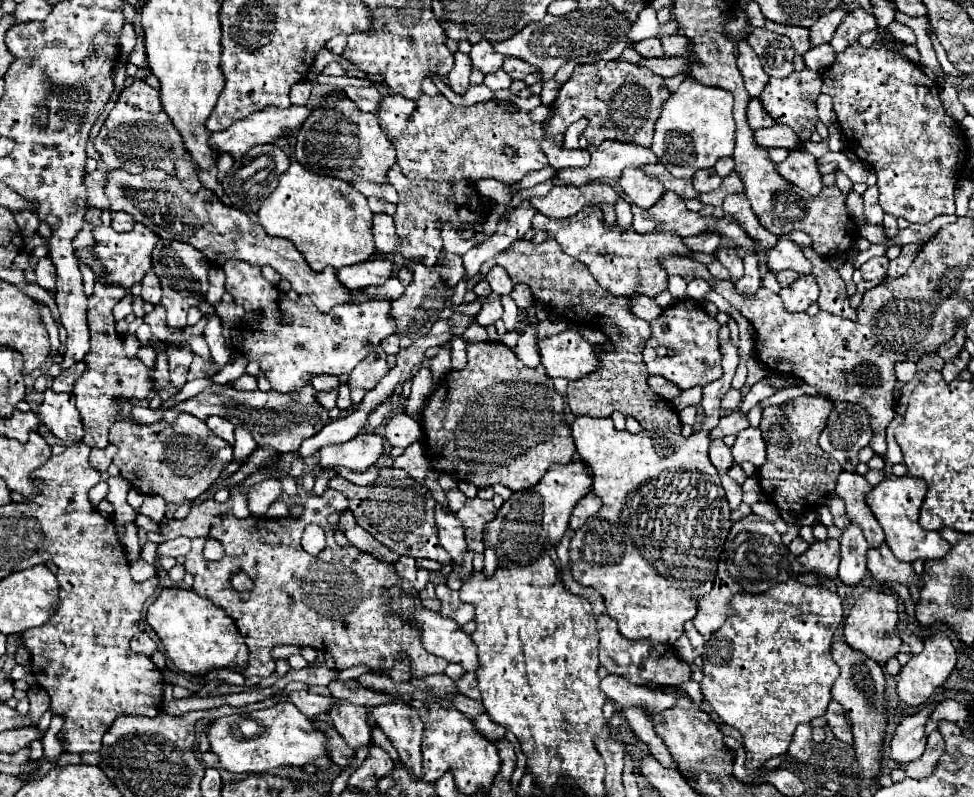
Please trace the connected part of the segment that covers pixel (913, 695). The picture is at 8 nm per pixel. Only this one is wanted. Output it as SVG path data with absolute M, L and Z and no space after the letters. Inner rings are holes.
M938 632L930 638L924 640L924 650L916 656L912 656L908 660L906 666L902 666L900 674L898 674L898 696L902 702L906 702L908 706L920 706L924 704L932 692L944 684L944 680L950 676L950 672L954 670L956 666L956 660L958 660L958 654L956 654L956 648L952 646L952 640L944 634L944 632Z

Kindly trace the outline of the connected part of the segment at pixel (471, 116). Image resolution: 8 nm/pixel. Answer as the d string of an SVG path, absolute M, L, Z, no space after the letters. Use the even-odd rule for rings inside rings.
M422 92L418 100L392 94L382 98L378 122L396 148L396 164L408 178L438 182L494 178L504 184L516 184L526 172L548 164L538 146L538 140L544 136L542 124L532 122L528 112L502 100L454 106L444 94L428 96ZM504 146L516 150L516 160L504 156Z

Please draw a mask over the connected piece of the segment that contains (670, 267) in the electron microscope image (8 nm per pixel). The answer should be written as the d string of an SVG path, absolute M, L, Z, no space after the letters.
M668 256L668 258L660 258L658 262L668 274L690 276L690 278L704 278L704 280L712 278L704 264L700 264L700 262L692 260L692 258L686 258L686 256Z

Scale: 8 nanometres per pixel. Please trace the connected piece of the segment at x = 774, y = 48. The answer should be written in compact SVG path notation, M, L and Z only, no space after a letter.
M754 28L748 34L748 44L758 54L762 68L768 76L786 78L786 76L790 76L790 72L794 72L794 68L792 68L794 48L786 36L774 34L766 28Z

